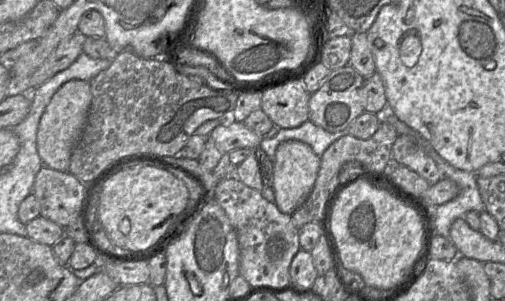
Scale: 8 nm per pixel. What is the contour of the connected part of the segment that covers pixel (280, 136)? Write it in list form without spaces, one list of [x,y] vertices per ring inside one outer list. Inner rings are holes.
[[[307,120],[298,127],[280,128],[273,138],[263,137],[259,147],[270,157],[274,167],[276,149],[284,141],[302,141],[310,145],[313,151],[321,157],[334,141],[347,134],[350,134],[347,129],[333,133],[316,125],[311,120]]]

